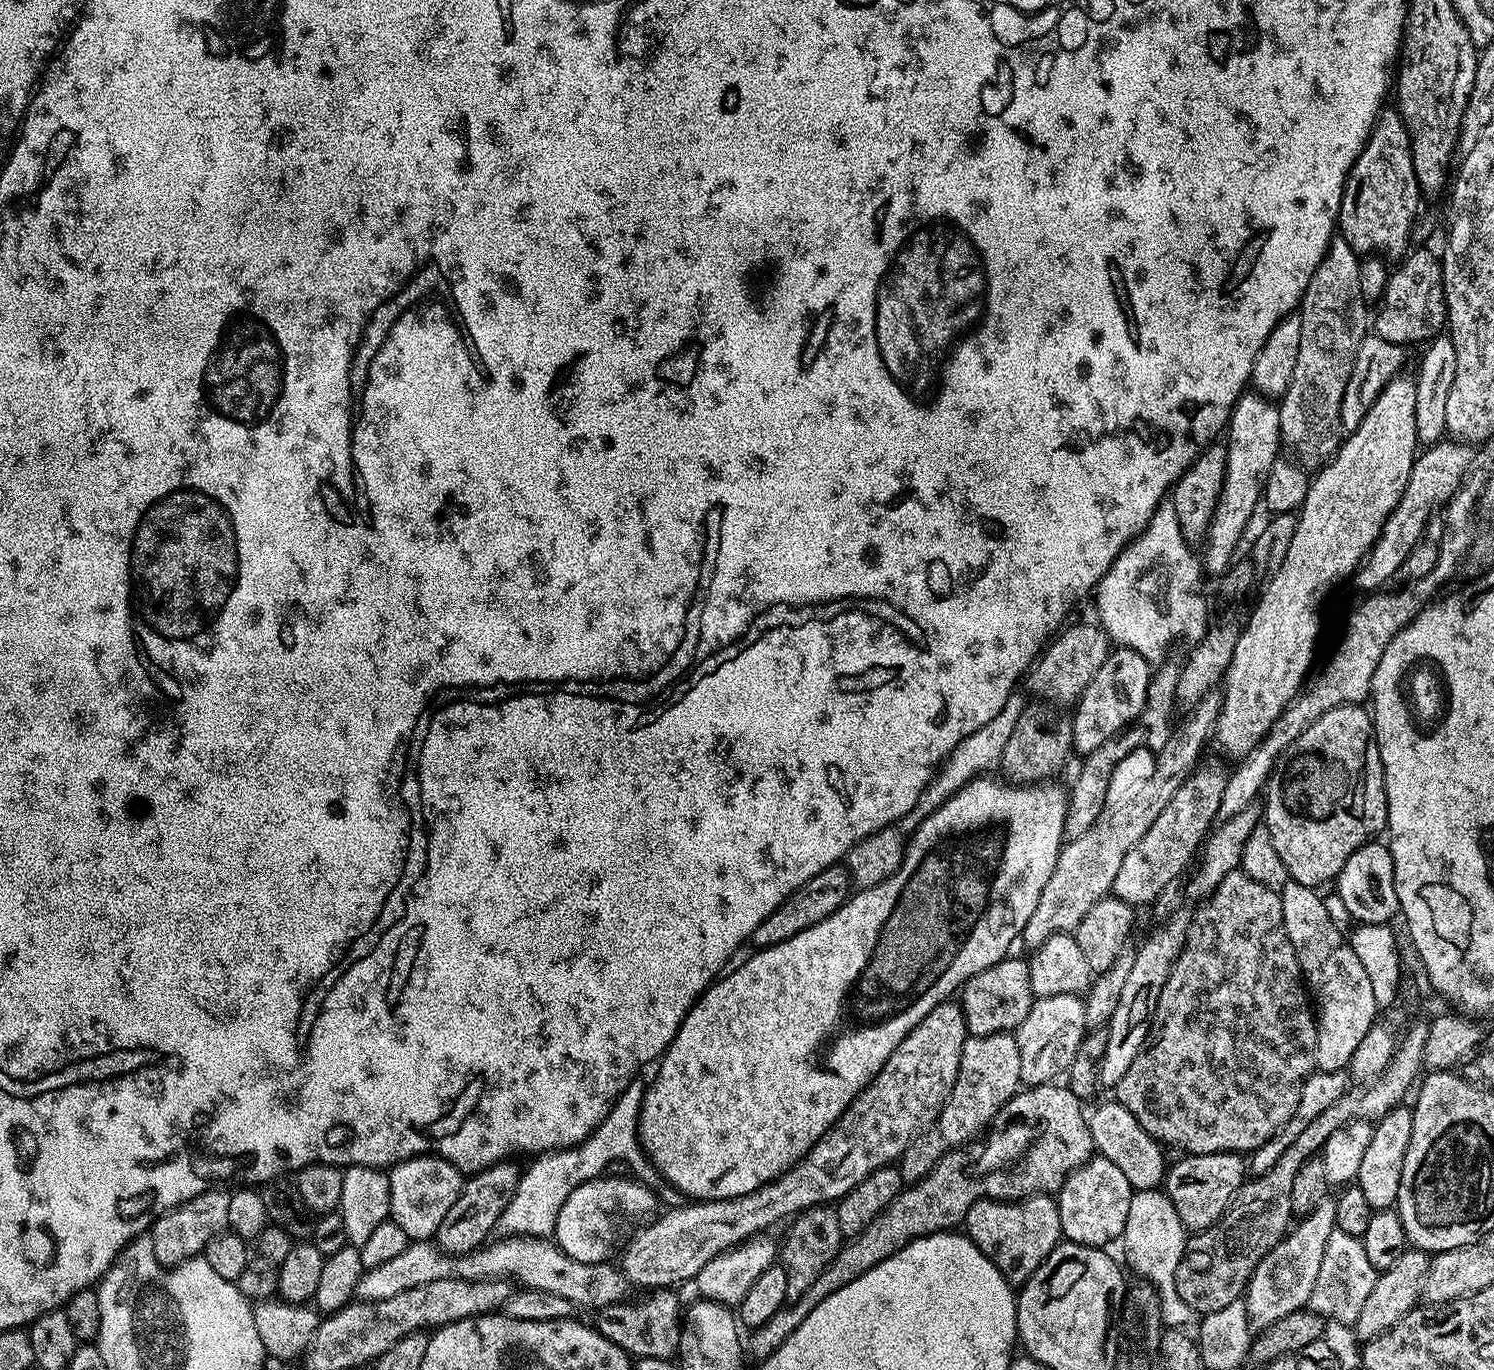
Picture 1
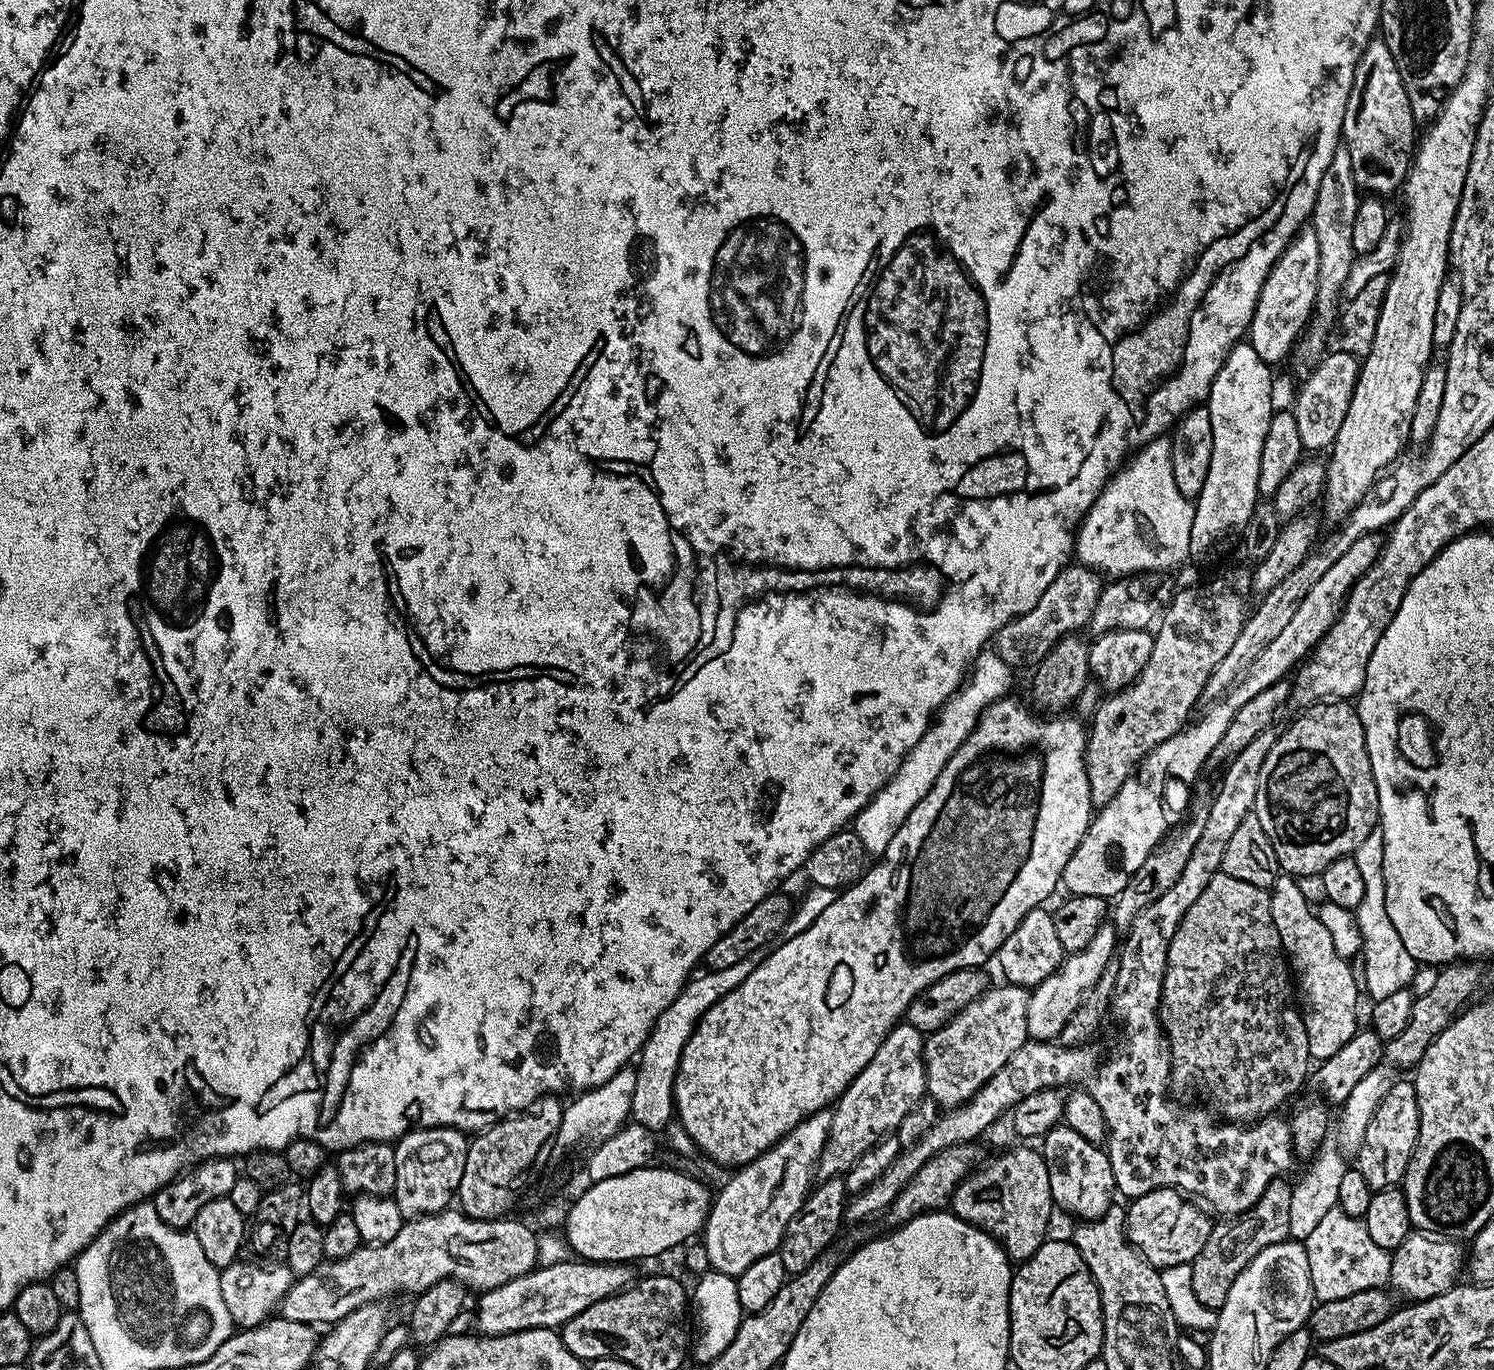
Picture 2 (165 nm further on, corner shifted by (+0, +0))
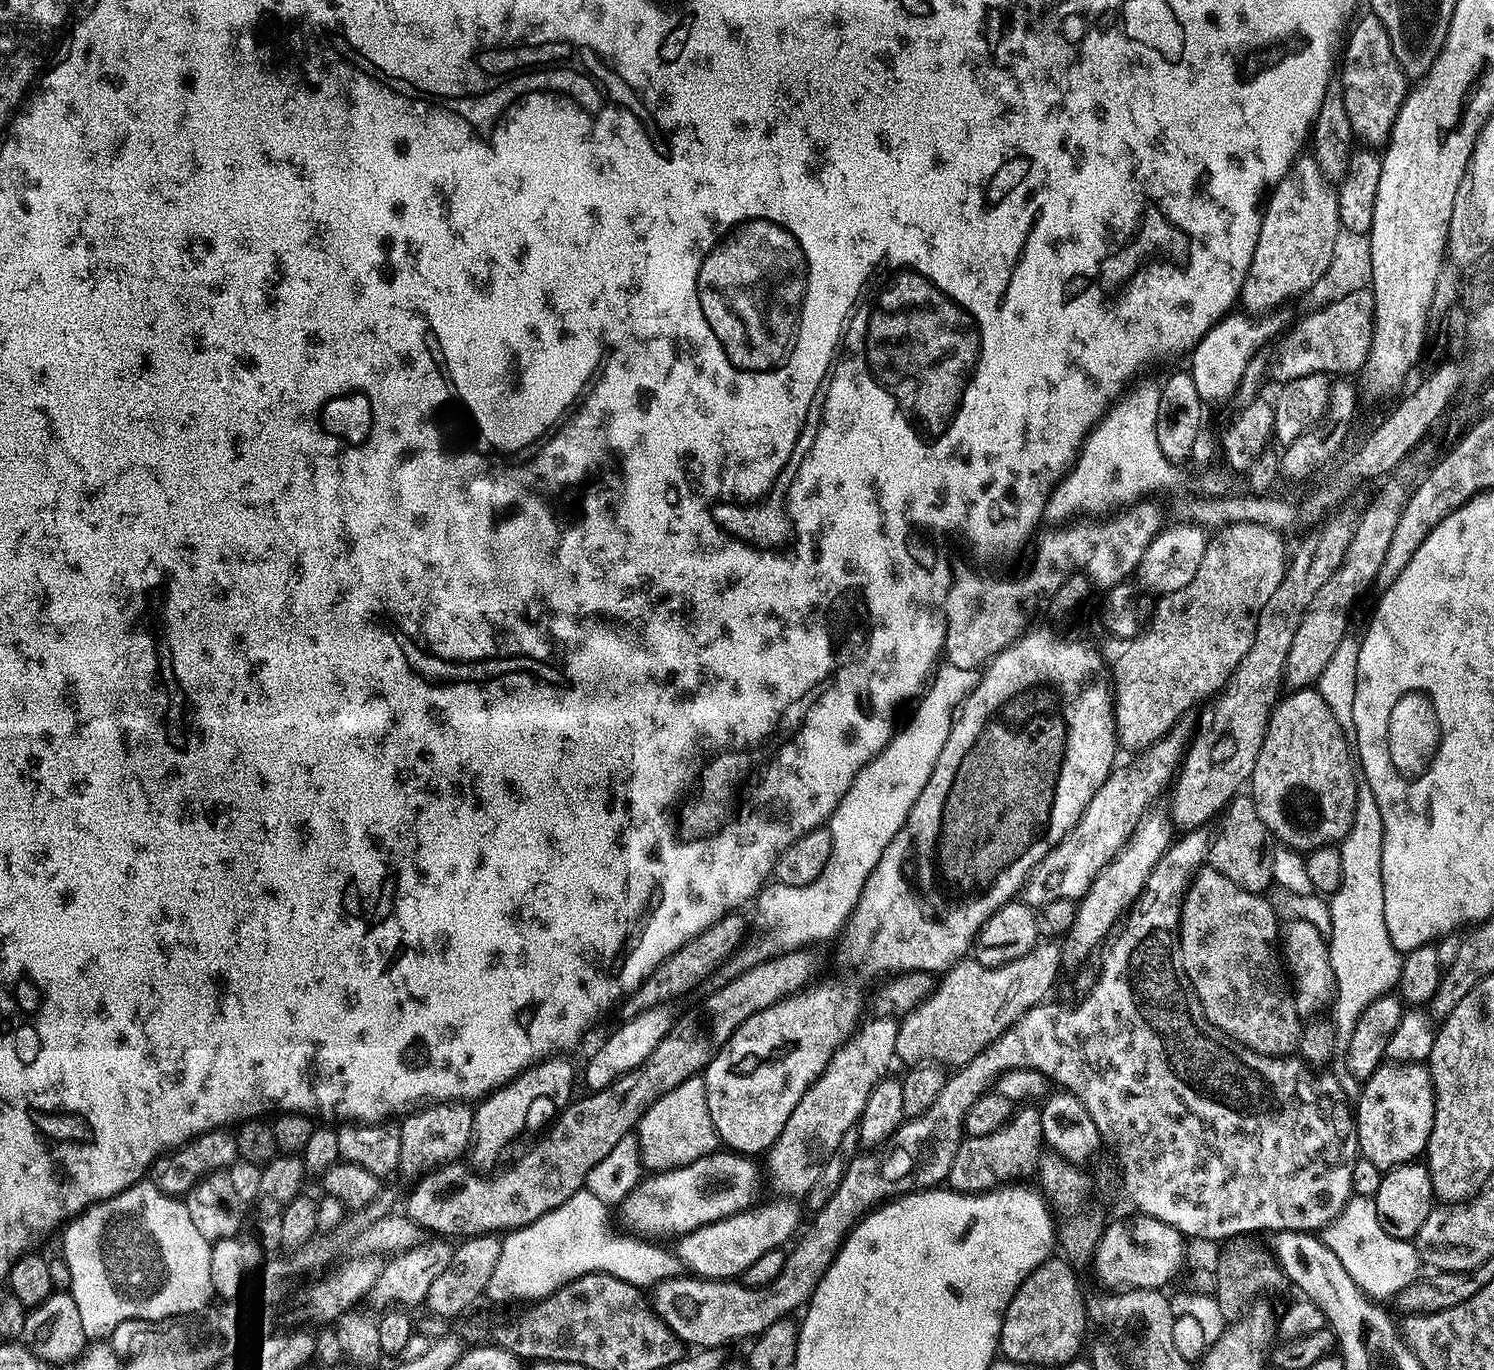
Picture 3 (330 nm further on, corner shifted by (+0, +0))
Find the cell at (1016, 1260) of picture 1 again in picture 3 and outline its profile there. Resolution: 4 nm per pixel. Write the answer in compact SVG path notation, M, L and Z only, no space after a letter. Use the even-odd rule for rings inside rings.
M1024 1106L1015 1113L1012 1119L998 1130L981 1136L969 1136L961 1140L958 1154L954 1154L954 1162L950 1166L947 1187L953 1192L979 1194L991 1192L1001 1186L1012 1186L1024 1182L1027 1176L1035 1177L1040 1166L1040 1157L1045 1151L1042 1134L1042 1118L1040 1108Z

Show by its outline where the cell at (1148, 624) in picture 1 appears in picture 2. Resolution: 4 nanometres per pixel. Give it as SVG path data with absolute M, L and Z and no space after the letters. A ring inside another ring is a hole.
M1171 439L1152 440L1143 445L1105 484L1094 506L1090 506L1090 510L1084 513L1084 523L1076 533L1074 556L1085 568L1105 577L1108 575L1108 578L1132 578L1137 574L1148 574L1144 572L1164 572L1167 568L1178 567L1183 560L1185 562L1186 537L1190 534L1195 510L1193 501L1182 498L1178 486L1174 483L1170 466L1171 453Z

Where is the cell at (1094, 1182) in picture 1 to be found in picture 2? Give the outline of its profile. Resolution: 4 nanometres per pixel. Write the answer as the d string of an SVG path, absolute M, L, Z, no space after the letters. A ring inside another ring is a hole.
M1061 1122L1051 1128L1042 1138L1042 1155L1050 1170L1050 1194L1053 1205L1072 1216L1077 1221L1097 1220L1110 1210L1117 1195L1114 1170L1110 1166L1107 1151L1099 1144L1092 1144L1078 1130Z

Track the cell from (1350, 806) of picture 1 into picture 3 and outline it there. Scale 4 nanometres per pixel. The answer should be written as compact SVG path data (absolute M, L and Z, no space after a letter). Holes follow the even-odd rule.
M1309 686L1289 691L1287 694L1288 697L1285 695L1273 707L1272 715L1268 718L1268 733L1262 742L1258 762L1254 762L1250 795L1254 806L1258 806L1258 818L1266 822L1269 833L1283 847L1294 848L1301 854L1307 854L1315 848L1339 845L1340 841L1346 838L1354 822L1356 799L1361 785L1356 784L1358 764L1354 759L1349 737L1348 740L1344 737L1345 725L1340 723L1330 706L1326 706L1319 690Z

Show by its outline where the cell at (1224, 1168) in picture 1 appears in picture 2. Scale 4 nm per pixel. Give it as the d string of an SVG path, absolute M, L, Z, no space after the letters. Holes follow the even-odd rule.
M1159 1188L1135 1197L1127 1205L1128 1240L1133 1248L1158 1270L1191 1264L1202 1246L1206 1246L1206 1238L1210 1238L1212 1233L1214 1220L1203 1212L1205 1209L1196 1202L1184 1204L1184 1200L1186 1201L1185 1193L1179 1188Z

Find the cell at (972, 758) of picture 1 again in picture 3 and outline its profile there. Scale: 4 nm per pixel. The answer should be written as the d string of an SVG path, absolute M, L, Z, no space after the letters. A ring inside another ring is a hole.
M947 662L941 663L935 669L926 691L919 697L918 703L915 705L917 708L916 713L912 716L912 721L905 728L903 725L893 735L888 745L857 774L850 790L846 790L842 802L838 802L838 806L832 811L832 818L826 825L832 835L832 853L830 862L826 862L822 874L818 878L814 878L814 882L810 882L810 886L786 886L772 882L760 889L754 900L754 905L756 904L754 931L737 948L729 960L722 967L716 969L713 976L708 977L706 983L702 985L705 993L726 986L726 982L738 978L738 974L771 960L774 956L781 956L784 952L807 949L807 944L828 940L832 935L833 939L843 929L845 921L848 920L849 914L854 910L854 906L862 894L862 886L866 886L866 878L870 878L874 866L878 866L878 858L882 858L882 850L886 850L886 846L890 846L894 834L898 834L898 830L902 830L914 802L918 802L918 794L922 794L926 782L930 782L930 774L934 774L938 754L942 754L942 746L946 746L946 738L950 738L952 722L958 715L958 709L964 703L964 699L976 689L976 683L979 682L980 677L981 673L977 669L962 670L962 666L954 666Z

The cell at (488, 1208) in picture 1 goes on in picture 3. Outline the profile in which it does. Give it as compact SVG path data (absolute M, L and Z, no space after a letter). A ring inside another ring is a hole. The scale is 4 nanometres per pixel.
M549 1058L539 1061L520 1072L509 1084L483 1097L472 1113L472 1143L466 1153L466 1160L475 1171L488 1174L500 1160L500 1155L528 1128L534 1102L540 1098L573 1095L572 1083L578 1080L578 1072L572 1069L568 1058Z

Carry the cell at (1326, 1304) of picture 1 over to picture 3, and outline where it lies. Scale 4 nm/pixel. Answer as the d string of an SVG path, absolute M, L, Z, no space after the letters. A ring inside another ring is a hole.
M1353 1196L1347 1200L1340 1213L1321 1229L1320 1237L1345 1267L1350 1278L1372 1298L1393 1297L1398 1290L1417 1277L1420 1270L1419 1256L1411 1241L1391 1238L1378 1222L1375 1199Z

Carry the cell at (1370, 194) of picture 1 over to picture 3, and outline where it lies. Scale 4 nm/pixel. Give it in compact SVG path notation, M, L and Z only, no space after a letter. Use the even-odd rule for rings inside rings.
M1371 12L1353 23L1342 54L1342 91L1346 102L1346 118L1350 118L1352 135L1361 145L1387 145L1404 98L1410 91L1405 73L1394 58L1390 36L1378 17Z

